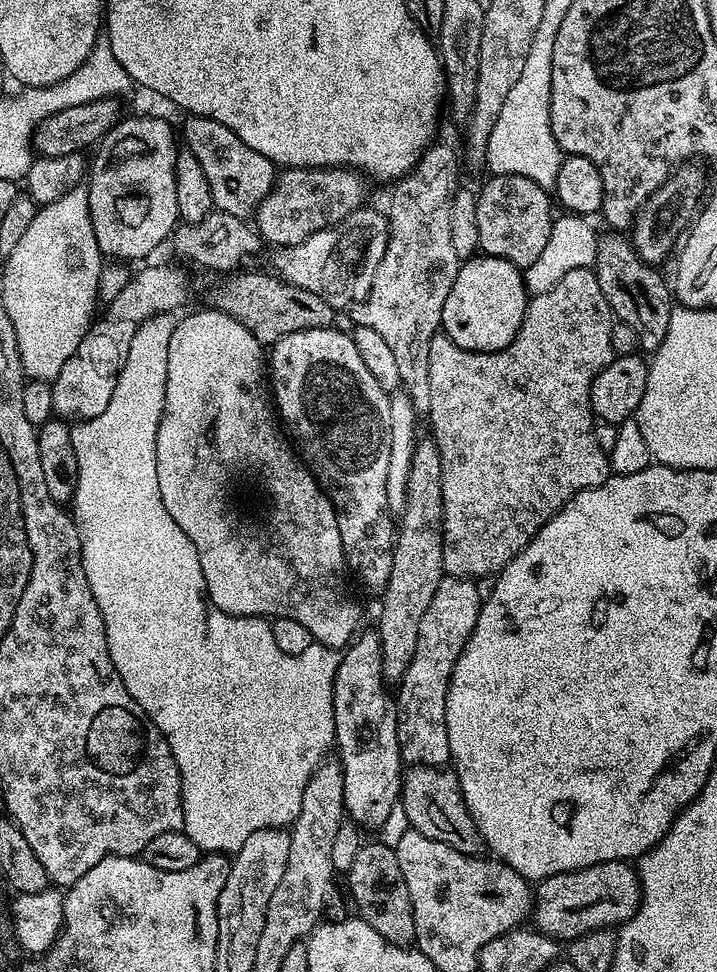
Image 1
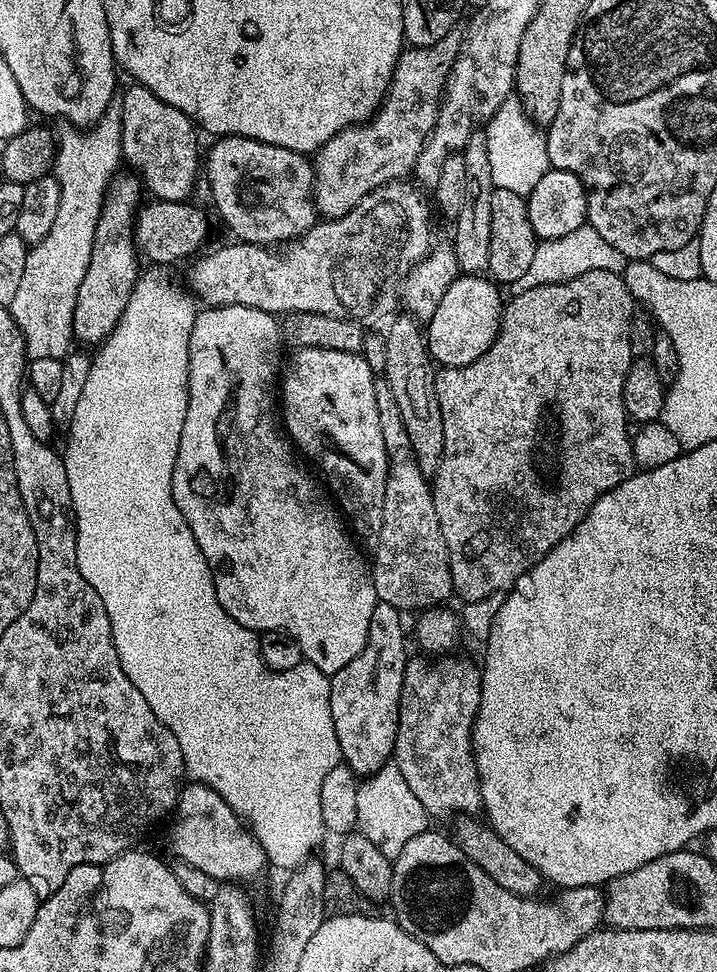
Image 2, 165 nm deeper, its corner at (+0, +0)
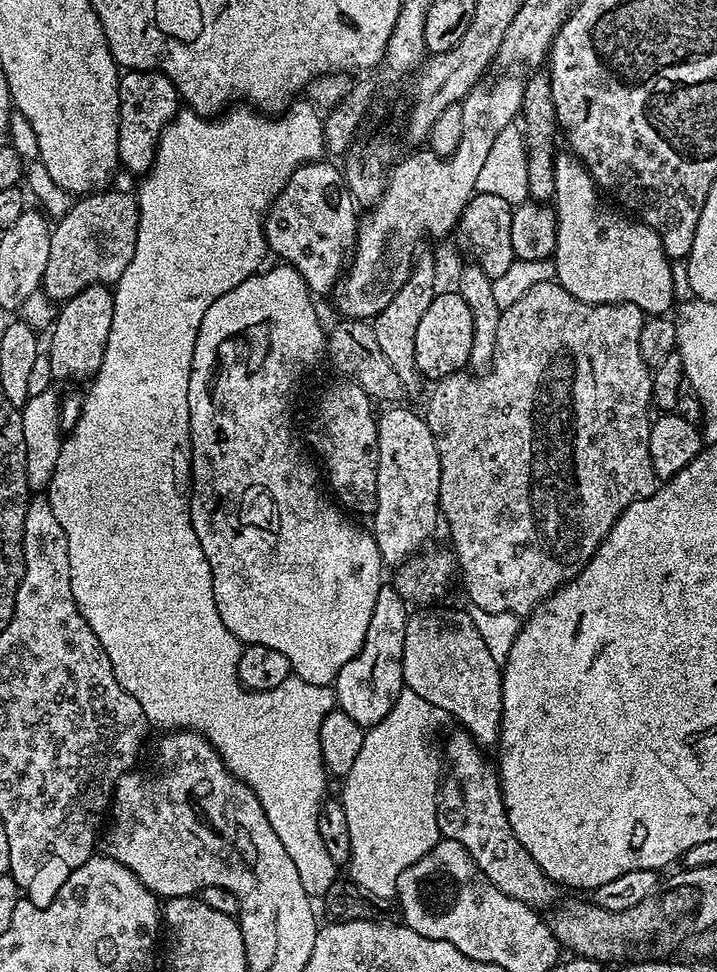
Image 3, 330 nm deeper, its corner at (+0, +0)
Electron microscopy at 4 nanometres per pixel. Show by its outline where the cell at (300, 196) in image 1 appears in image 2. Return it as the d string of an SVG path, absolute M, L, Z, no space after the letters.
M453 30L434 46L409 47L401 52L388 87L388 95L384 97L384 103L376 109L376 115L363 124L343 128L338 135L330 138L330 142L316 149L312 160L312 200L316 204L317 213L323 219L337 220L342 214L350 214L350 210L354 210L354 206L358 206L358 202L362 202L366 194L384 184L403 181L407 177L404 175L407 172L409 175L415 169L418 154L422 154L422 146L428 141L428 136L436 125L440 98L444 95L448 75L458 58L458 50L463 41L463 31Z

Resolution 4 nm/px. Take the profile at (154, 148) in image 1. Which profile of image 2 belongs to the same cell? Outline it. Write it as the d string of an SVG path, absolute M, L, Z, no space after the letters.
M117 175L108 185L104 205L96 219L90 266L86 266L86 278L82 278L82 286L78 286L78 298L74 302L72 315L72 334L75 343L80 346L99 346L107 340L118 326L136 281L140 279L142 264L138 259L134 229L136 213L142 207L142 185L135 175L127 175Z

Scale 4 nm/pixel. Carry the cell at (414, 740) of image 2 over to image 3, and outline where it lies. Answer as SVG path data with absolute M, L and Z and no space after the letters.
M457 731L450 733L448 741L442 744L446 775L436 801L441 837L461 844L466 854L474 858L478 870L482 870L502 894L510 894L510 898L518 898L518 902L537 910L551 909L557 903L558 885L540 869L534 858L530 858L530 854L526 854L526 846L518 842L504 809L497 769L488 765L485 749L469 732Z

